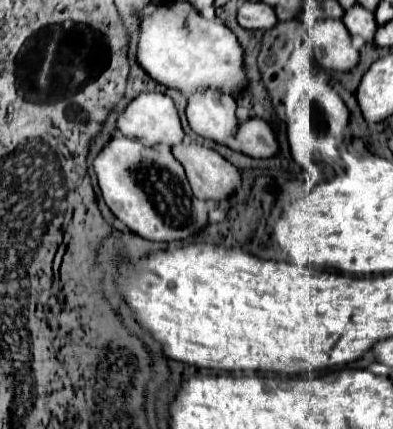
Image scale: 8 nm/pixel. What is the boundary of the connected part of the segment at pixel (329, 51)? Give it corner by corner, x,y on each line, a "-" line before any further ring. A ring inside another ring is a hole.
317,21
313,33
313,51
321,67
333,71
349,71
359,61
359,51
351,45
343,21

